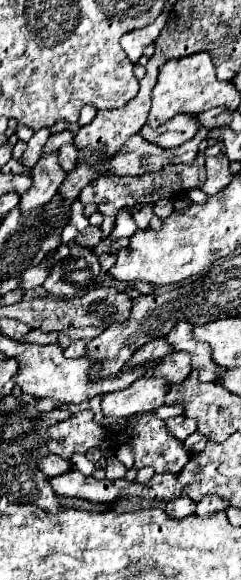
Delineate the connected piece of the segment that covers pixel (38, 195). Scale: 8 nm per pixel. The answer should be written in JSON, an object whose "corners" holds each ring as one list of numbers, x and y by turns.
{"corners":[[56,152,44,154,32,168,34,186,20,198,22,218,26,218,36,208,44,206,46,202,50,202,50,198,58,192,64,178,66,178,66,172,60,168,60,164,56,160]]}

